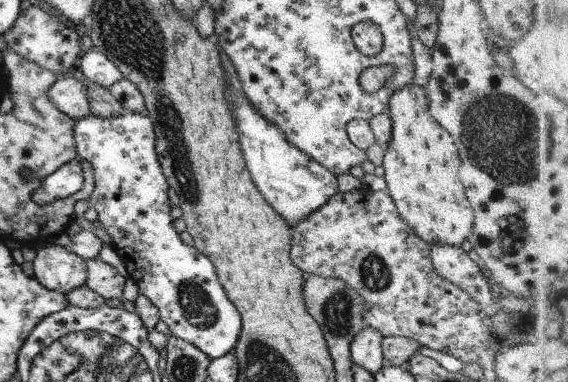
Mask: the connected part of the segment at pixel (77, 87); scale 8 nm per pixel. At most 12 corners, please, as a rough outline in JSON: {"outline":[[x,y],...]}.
{"outline":[[73,78],[51,82],[45,94],[59,112],[85,118],[85,86]]}

